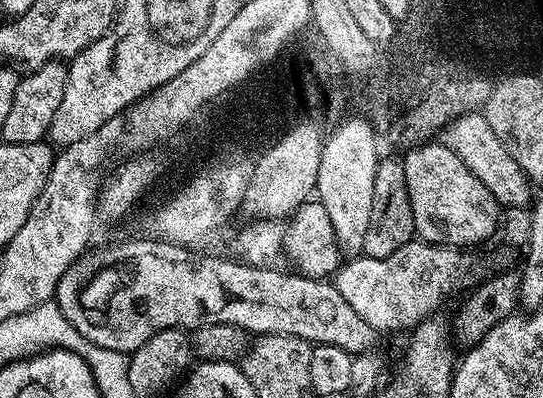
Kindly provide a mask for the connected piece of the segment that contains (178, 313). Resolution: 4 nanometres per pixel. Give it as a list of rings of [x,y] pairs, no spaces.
[[[153,239],[122,240],[107,248],[91,247],[60,278],[56,293],[59,308],[88,342],[129,354],[144,346],[157,332],[169,328],[195,330],[213,324],[230,324],[250,334],[284,334],[306,340],[312,346],[340,346],[340,350],[351,354],[375,347],[375,328],[344,302],[344,296],[329,279],[313,280],[311,276],[290,270],[277,272],[277,267],[247,264],[238,258],[221,260],[218,256],[197,256],[194,253],[197,251],[187,250],[181,244]]]

